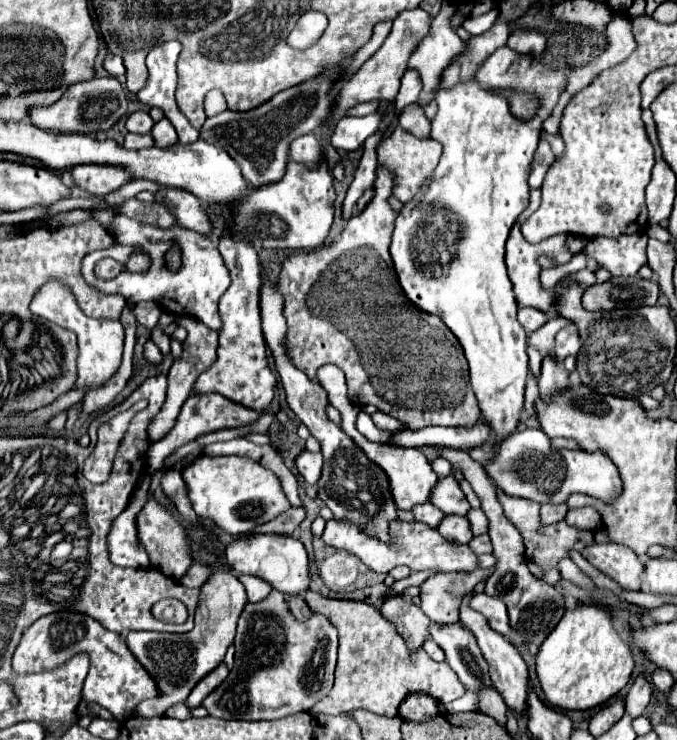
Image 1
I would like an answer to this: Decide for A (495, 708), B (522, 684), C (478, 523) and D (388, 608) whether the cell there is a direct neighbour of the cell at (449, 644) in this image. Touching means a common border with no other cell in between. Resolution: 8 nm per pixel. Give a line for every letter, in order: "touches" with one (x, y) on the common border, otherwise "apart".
A: touches (479, 696)
B: touches (480, 650)
C: apart
D: touches (429, 630)

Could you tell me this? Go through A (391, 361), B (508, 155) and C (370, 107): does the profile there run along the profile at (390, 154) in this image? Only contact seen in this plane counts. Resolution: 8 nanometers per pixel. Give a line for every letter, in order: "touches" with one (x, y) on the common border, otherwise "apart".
A: touches (394, 174)
B: touches (433, 170)
C: apart

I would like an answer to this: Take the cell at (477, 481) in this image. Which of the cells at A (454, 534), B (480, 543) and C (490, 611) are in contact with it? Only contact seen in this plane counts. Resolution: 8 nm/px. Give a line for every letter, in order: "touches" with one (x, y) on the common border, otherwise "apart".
A: apart
B: touches (491, 542)
C: touches (506, 608)

